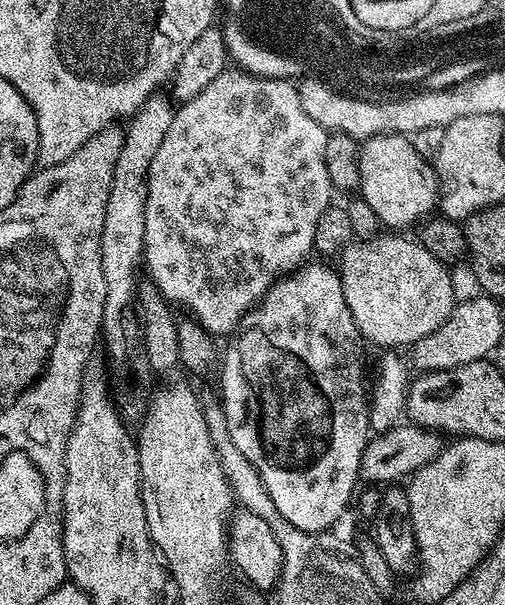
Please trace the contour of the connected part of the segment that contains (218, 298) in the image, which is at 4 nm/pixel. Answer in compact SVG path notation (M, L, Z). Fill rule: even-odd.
M226 70L223 74L219 74L219 78L215 78L215 82L211 82L211 86L207 86L207 90L203 90L203 94L195 94L195 98L184 101L174 111L173 121L167 130L167 138L163 138L163 146L159 146L159 150L155 153L155 158L151 158L151 170L147 174L147 210L145 211L145 254L143 257L143 268L144 271L149 271L148 279L160 290L161 297L178 309L180 309L179 307L186 308L189 311L186 313L214 337L220 338L220 336L225 335L225 337L228 337L240 325L241 319L262 300L267 294L267 290L276 280L280 280L281 277L288 276L289 273L297 271L302 264L306 263L315 252L315 232L319 218L322 218L324 212L330 208L331 201L333 200L331 198L335 196L335 189L327 172L327 162L324 161L329 135L330 133L327 129L319 126L319 122L315 122L315 118L311 118L308 116L307 110L303 110L301 100L297 97L296 87L285 78L266 78L264 76L253 76L244 70Z

